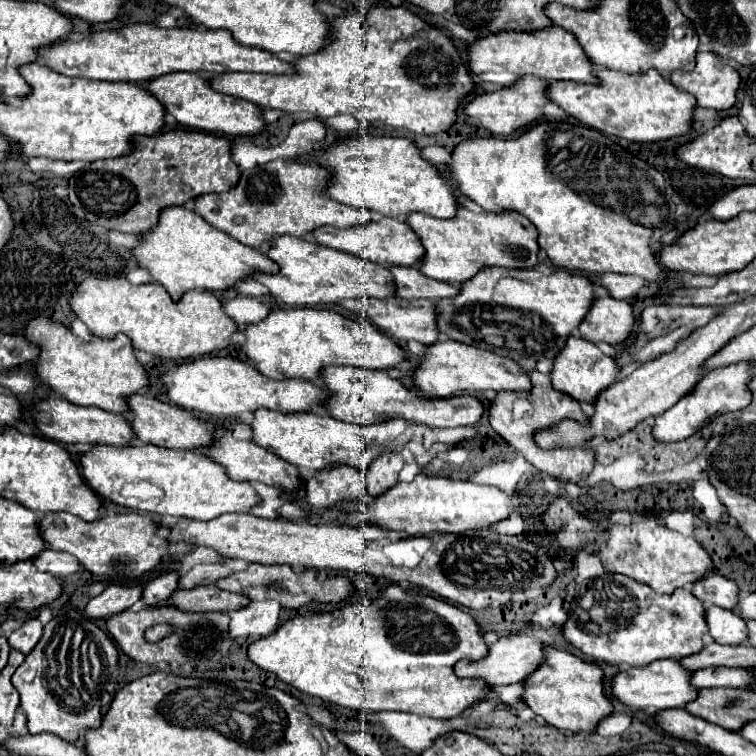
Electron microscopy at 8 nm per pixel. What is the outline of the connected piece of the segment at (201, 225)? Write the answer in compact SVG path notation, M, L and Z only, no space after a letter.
M164 207L160 211L158 225L148 229L148 233L140 233L138 245L130 253L138 265L144 267L156 283L164 285L174 299L190 289L224 291L254 271L278 271L278 267L258 249L242 245L184 207Z

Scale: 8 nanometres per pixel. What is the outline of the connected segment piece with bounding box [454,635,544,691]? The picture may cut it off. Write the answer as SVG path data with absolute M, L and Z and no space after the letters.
M526 635L500 637L496 643L490 645L488 657L482 657L480 661L458 661L454 673L456 673L456 677L480 677L480 679L488 681L488 687L494 691L502 685L524 681L524 677L528 673L532 673L544 661L542 647L544 647L542 641L526 637Z

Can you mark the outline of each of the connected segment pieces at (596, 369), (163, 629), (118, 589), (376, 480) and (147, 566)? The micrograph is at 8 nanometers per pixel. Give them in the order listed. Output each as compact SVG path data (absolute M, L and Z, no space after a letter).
M572 335L572 337L568 337L564 349L554 357L554 365L552 365L552 371L550 371L550 381L552 381L554 389L568 393L574 399L592 403L594 397L602 389L606 389L608 385L612 385L616 381L618 373L620 373L620 369L616 367L612 357L604 355L594 343Z
M162 623L162 625L152 625L146 633L144 633L144 637L148 639L148 641L162 641L164 637L168 637L170 633L172 633L172 629L174 629L174 625L166 625L166 623Z
M110 585L98 597L90 599L84 613L90 619L106 619L112 613L124 611L136 605L142 599L142 587L124 587L124 585Z
M380 453L376 461L366 471L366 483L368 483L368 495L378 497L388 487L398 483L398 473L404 467L404 457L400 453Z
M48 513L40 519L40 537L48 541L50 549L66 551L74 555L84 569L88 569L94 575L128 575L128 577L140 577L142 573L150 571L168 551L166 539L160 539L156 535L156 523L138 513L126 513L126 515L114 515L114 517L102 517L96 521L84 521L70 513Z

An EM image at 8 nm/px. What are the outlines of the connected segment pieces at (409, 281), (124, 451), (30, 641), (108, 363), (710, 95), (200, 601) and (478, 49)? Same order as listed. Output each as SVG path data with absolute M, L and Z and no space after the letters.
M388 267L394 275L394 297L400 299L442 299L442 297L454 297L458 293L458 287L452 287L450 283L434 281L430 277L424 277L414 267Z
M150 443L142 447L92 445L90 451L80 455L80 467L84 481L96 495L144 513L210 521L222 513L246 513L260 501L248 483L232 481L218 463L196 451L164 449Z
M32 617L32 619L24 621L24 625L8 637L8 643L12 649L18 649L26 655L34 649L34 645L40 641L40 637L42 637L42 623L38 617Z
M34 317L24 325L24 339L40 349L34 363L38 381L46 383L74 405L94 405L104 411L124 413L124 397L148 385L146 371L136 361L132 341L126 335L118 333L108 339L92 335L90 341L82 341L66 325L46 317Z
M708 51L696 53L696 67L692 71L676 69L668 79L672 79L672 85L678 89L694 95L700 107L718 111L730 109L734 105L740 85L738 71L720 61L716 53Z
M196 587L196 589L176 589L164 605L176 607L180 611L230 611L248 605L248 599L234 595L216 587Z
M548 27L536 33L516 33L516 31L498 31L486 37L480 37L466 45L470 73L478 81L488 81L496 85L512 85L520 75L536 75L544 81L580 81L594 83L592 67L576 37L562 27Z

